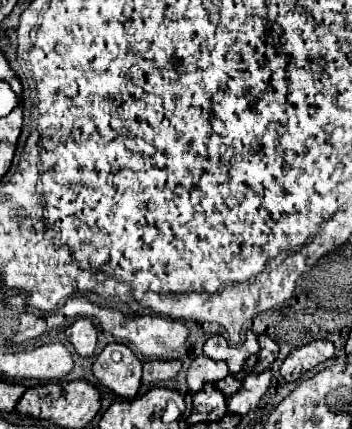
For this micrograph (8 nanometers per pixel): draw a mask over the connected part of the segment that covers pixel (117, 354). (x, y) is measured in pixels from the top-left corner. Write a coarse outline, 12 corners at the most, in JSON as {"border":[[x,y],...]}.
{"border":[[109,343],[93,375],[113,393],[133,399],[141,361],[121,343]]}

